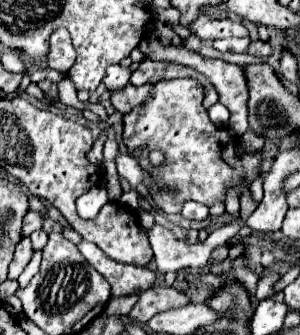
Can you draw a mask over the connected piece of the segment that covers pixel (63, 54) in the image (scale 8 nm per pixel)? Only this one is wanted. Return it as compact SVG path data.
M60 28L50 36L50 50L46 60L48 68L58 70L60 74L68 74L68 70L76 62L76 52L72 48L72 40L66 28Z

